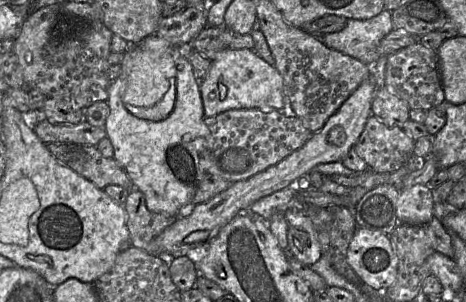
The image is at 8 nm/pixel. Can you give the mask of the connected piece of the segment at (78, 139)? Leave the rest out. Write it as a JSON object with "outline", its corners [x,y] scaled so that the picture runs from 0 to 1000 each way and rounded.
{"outline":[[[178,394],[167,411],[109,407],[103,397],[71,404],[71,430],[97,474],[206,483],[230,450],[223,417],[200,417]]]}

